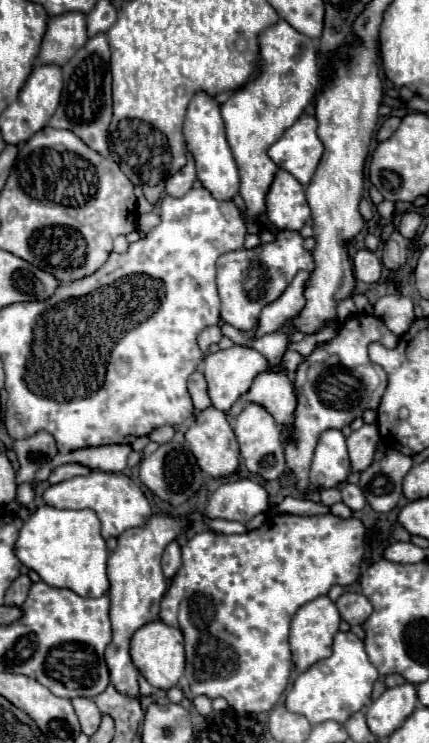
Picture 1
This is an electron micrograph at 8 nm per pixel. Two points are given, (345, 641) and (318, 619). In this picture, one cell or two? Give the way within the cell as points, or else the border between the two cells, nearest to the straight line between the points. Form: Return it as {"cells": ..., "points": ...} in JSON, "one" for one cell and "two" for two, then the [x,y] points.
{"cells":"two","points":[[298,673],[305,672],[312,664],[325,660],[332,655],[333,641],[339,631]]}

